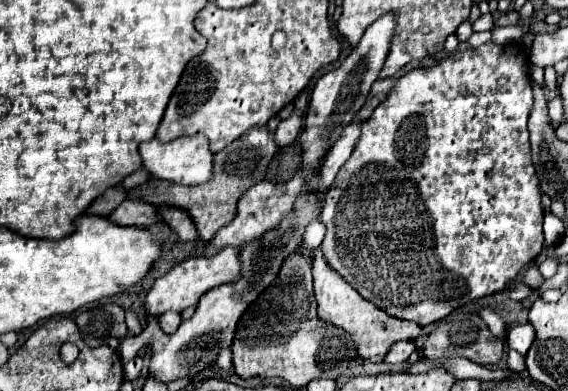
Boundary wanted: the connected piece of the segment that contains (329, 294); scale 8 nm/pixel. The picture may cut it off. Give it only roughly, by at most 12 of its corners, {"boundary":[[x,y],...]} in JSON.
{"boundary":[[313,255],[317,315],[355,337],[359,355],[383,363],[415,321],[363,299],[323,257]]}

